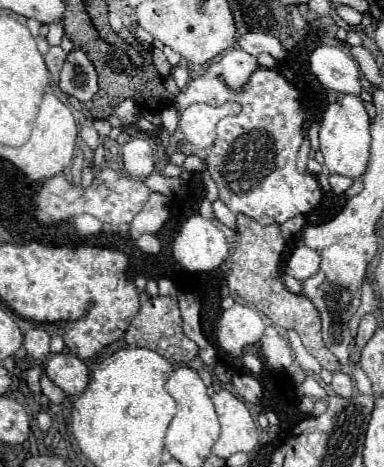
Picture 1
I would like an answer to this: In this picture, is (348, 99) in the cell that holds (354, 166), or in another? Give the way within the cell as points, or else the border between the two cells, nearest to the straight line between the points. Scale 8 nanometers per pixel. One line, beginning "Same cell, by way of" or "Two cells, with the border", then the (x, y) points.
Same cell, by way of (346, 152), (344, 111)

